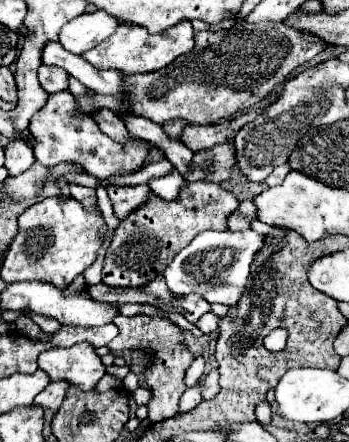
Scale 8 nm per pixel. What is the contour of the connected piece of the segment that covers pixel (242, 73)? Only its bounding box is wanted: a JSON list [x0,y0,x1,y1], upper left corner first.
[76,22,328,124]

